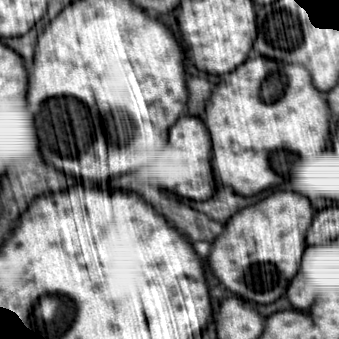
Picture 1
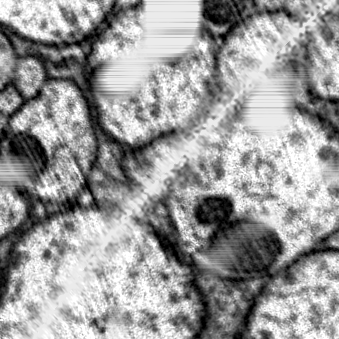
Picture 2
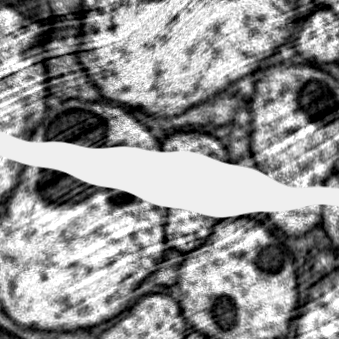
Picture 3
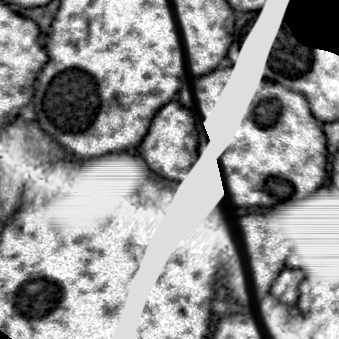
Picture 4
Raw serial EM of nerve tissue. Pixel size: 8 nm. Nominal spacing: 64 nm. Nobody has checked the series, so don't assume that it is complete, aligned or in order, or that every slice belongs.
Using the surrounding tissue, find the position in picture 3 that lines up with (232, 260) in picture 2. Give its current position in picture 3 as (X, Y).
(78, 118)

